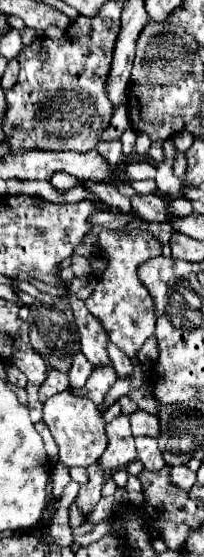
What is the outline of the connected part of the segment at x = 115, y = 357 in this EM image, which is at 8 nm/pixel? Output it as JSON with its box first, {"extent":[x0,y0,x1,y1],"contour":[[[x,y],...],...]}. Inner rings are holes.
{"extent":[107,343,133,379],"contour":[[[109,343],[107,351],[109,351],[111,365],[115,367],[115,371],[117,371],[119,379],[129,377],[129,375],[131,375],[131,371],[133,371],[133,363],[131,363],[131,359],[129,359],[129,357],[125,357],[121,351],[117,351],[117,347],[113,347],[113,343]]]}

